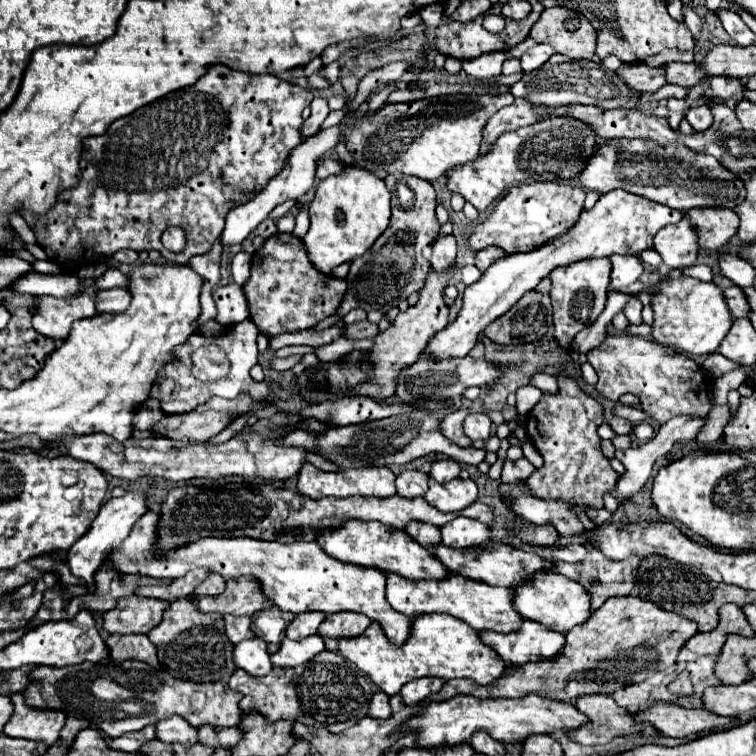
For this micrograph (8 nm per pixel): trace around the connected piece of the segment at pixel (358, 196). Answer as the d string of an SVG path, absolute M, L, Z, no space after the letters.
M348 168L342 176L330 176L318 184L310 204L310 220L310 230L304 236L308 258L316 264L316 270L330 274L336 266L364 256L374 240L388 228L390 192L384 180L368 170Z

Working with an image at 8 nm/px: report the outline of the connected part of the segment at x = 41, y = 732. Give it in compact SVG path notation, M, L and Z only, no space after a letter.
M18 692L12 698L12 718L4 726L4 734L12 738L38 740L46 746L52 746L58 740L58 734L64 726L66 714L54 710L36 710L24 706L24 696Z

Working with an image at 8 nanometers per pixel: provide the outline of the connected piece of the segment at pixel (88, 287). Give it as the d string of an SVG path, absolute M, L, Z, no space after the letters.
M82 278L80 284L84 284L84 290L76 296L70 296L68 300L64 298L54 298L54 296L38 296L36 298L36 312L32 314L32 326L36 328L36 332L54 338L54 340L64 340L70 334L70 324L74 320L82 320L82 318L90 318L96 314L96 288L92 288L94 280L92 278Z

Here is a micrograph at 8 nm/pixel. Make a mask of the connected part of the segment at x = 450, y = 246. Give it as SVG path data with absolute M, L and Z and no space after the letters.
M442 236L432 246L432 268L436 272L444 272L444 268L450 268L456 262L456 238L454 236Z

